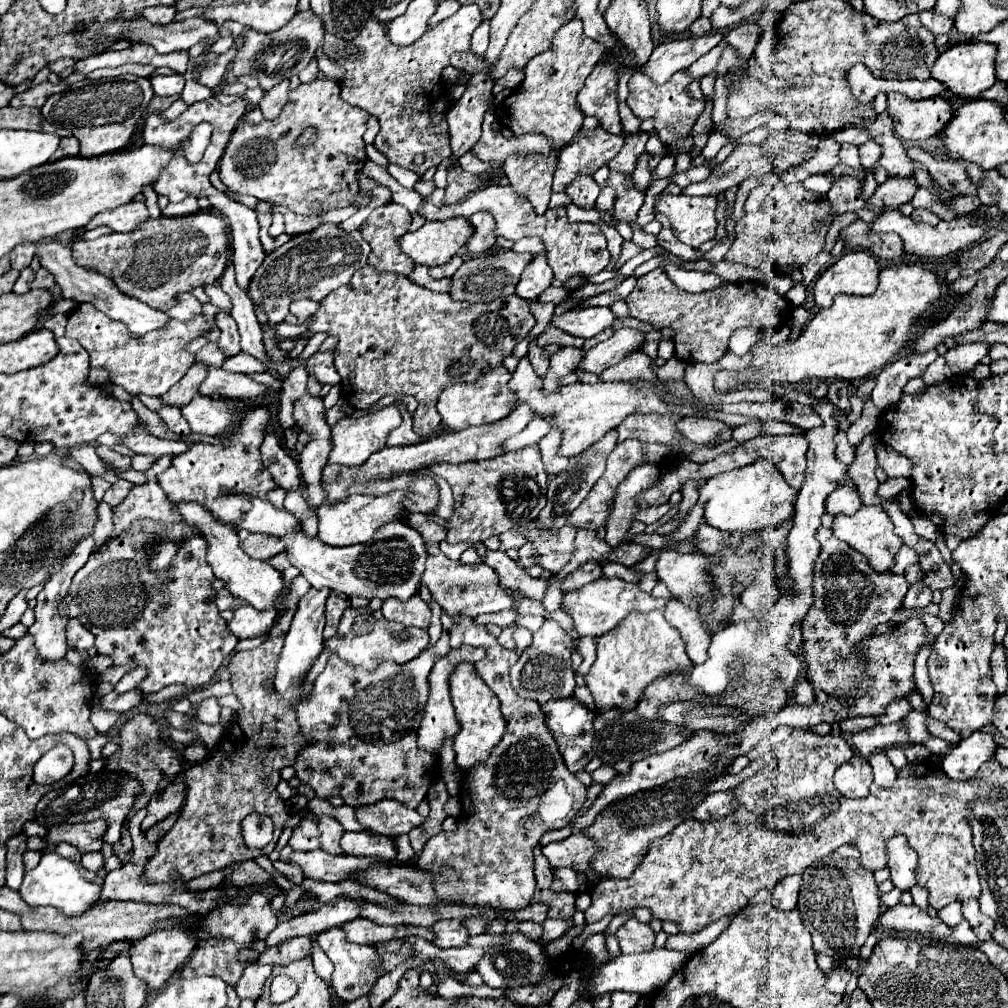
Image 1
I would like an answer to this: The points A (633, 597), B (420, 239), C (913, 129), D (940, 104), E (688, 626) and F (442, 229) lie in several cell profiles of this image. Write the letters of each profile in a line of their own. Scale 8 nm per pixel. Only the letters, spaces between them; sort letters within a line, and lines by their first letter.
A
B F
C D
E

